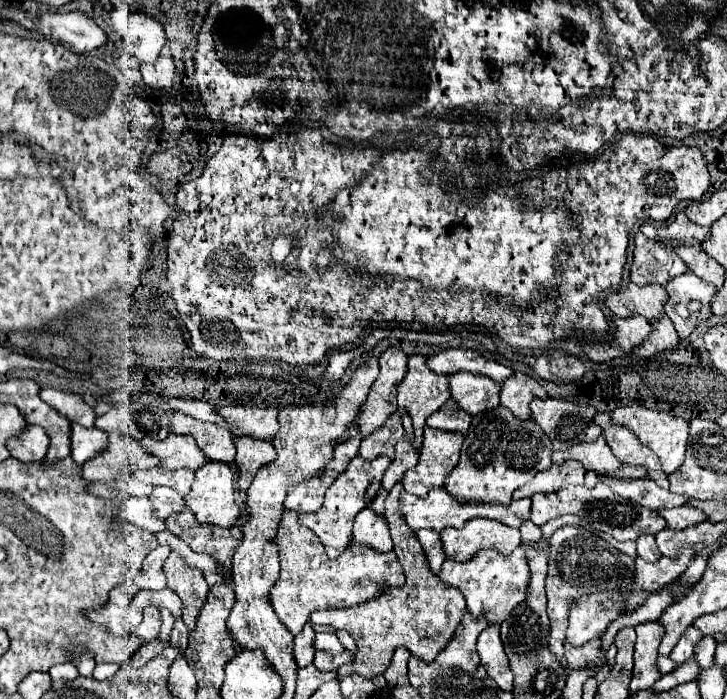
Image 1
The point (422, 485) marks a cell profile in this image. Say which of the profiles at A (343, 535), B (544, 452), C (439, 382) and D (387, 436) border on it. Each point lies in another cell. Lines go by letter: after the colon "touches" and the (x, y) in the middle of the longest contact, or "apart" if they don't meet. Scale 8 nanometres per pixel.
A: apart
B: touches (457, 462)
C: touches (422, 438)
D: apart

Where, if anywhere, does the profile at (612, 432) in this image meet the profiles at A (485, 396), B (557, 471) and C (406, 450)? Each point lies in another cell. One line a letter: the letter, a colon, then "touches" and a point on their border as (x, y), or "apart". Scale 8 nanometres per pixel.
A: apart
B: apart
C: apart

